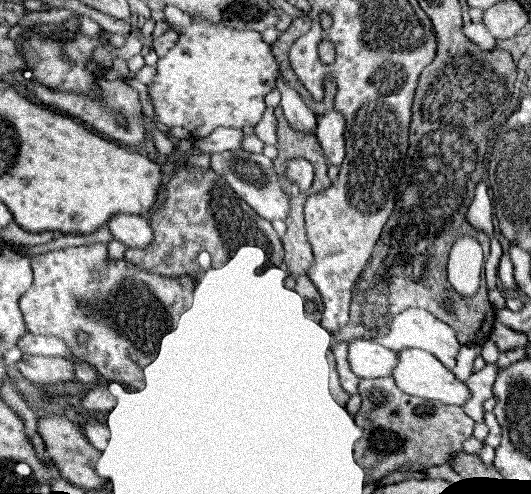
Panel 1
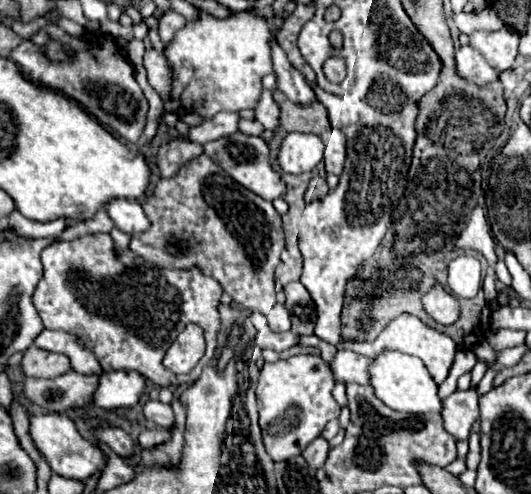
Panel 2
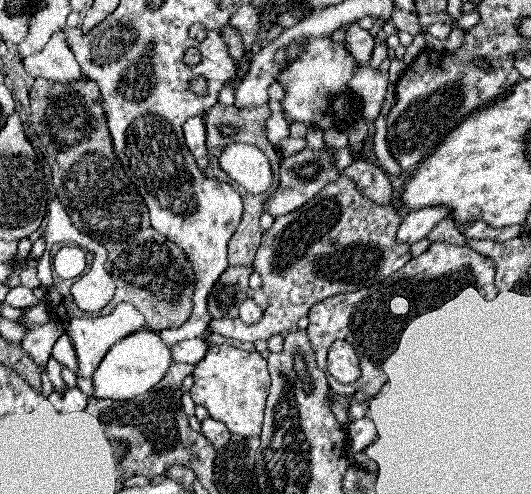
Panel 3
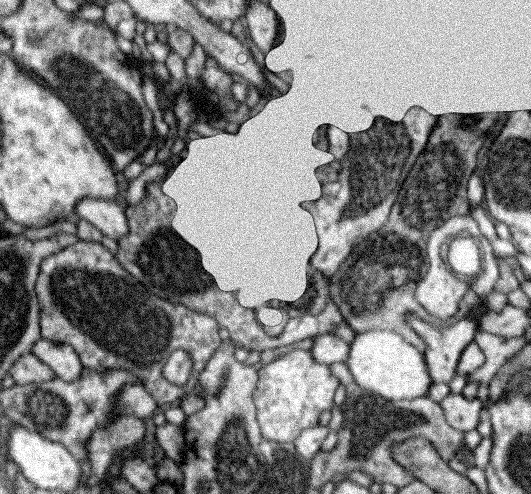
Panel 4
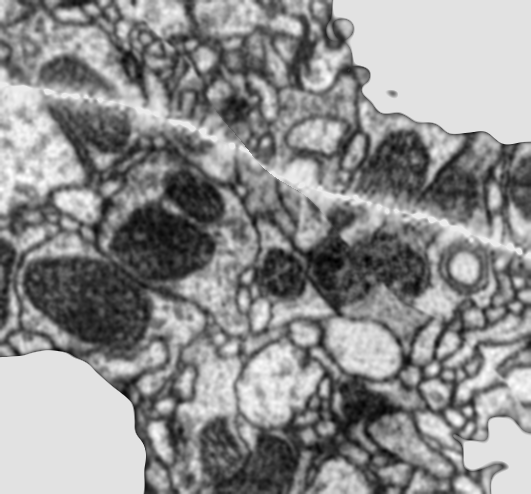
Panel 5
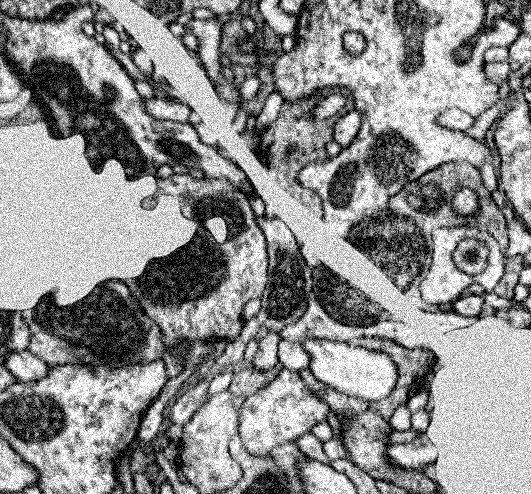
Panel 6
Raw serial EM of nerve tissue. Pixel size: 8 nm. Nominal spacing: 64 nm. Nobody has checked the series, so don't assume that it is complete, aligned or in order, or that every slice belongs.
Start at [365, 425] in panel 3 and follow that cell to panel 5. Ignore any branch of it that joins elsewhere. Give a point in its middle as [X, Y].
[157, 430]

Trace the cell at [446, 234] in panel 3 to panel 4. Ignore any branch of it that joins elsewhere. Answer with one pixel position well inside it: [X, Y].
[85, 231]

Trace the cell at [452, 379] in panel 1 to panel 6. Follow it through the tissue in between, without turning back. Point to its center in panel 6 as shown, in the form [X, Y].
[352, 371]

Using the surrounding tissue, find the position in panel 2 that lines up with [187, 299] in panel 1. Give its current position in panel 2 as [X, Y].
[197, 280]

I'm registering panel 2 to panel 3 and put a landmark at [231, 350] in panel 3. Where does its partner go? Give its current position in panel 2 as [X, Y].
[294, 364]

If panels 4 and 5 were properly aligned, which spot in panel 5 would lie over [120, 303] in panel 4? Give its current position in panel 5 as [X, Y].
[102, 289]

